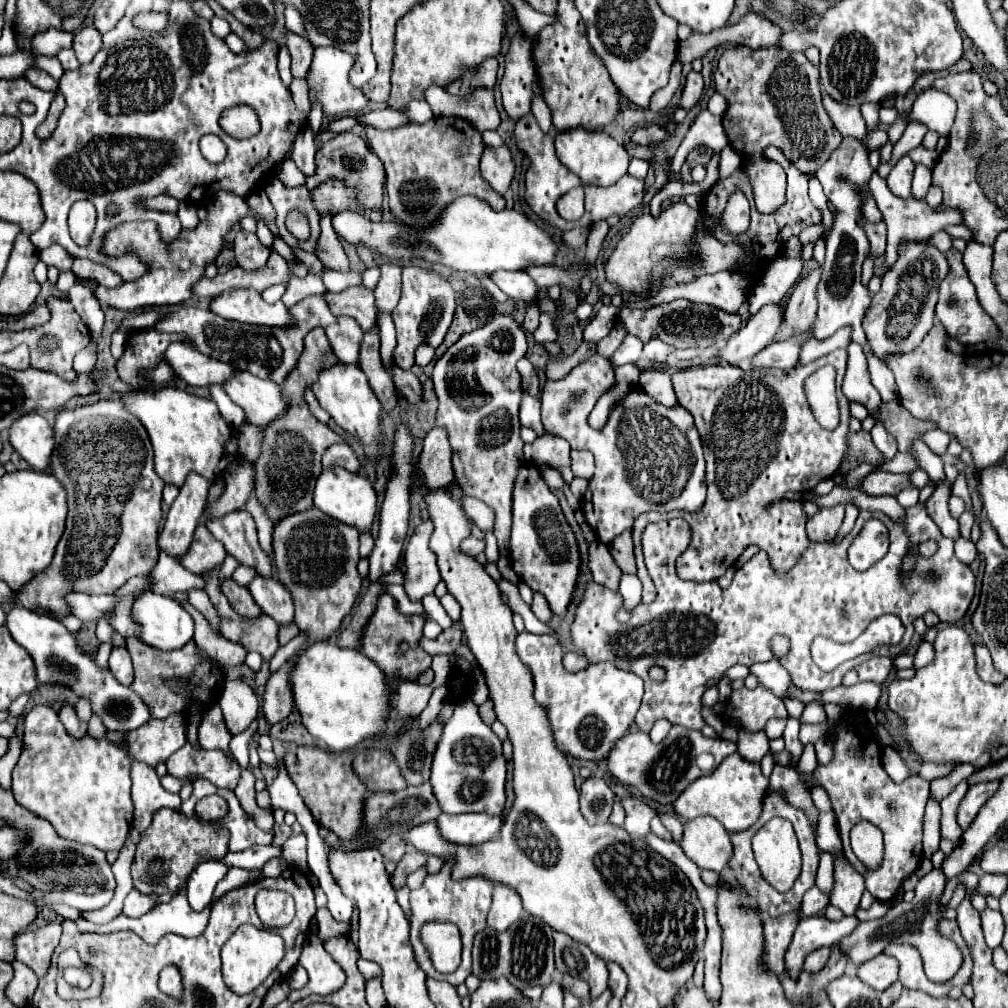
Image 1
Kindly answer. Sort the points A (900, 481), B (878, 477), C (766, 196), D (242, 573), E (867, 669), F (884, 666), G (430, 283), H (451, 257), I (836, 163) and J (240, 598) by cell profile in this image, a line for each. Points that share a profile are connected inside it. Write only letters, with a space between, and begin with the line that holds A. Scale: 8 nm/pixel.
A B
C
D
E F
G
H
I
J

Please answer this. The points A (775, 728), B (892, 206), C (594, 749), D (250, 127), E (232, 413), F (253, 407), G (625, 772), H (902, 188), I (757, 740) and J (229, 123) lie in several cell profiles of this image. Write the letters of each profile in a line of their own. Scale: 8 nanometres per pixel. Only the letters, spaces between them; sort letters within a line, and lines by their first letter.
A
B
C
D J
E
F
G
H
I

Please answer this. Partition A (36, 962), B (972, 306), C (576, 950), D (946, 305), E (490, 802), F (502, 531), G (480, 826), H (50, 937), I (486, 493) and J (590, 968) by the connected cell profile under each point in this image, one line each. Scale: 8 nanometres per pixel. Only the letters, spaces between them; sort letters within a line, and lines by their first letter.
A H
B D
C J
E
F I
G

